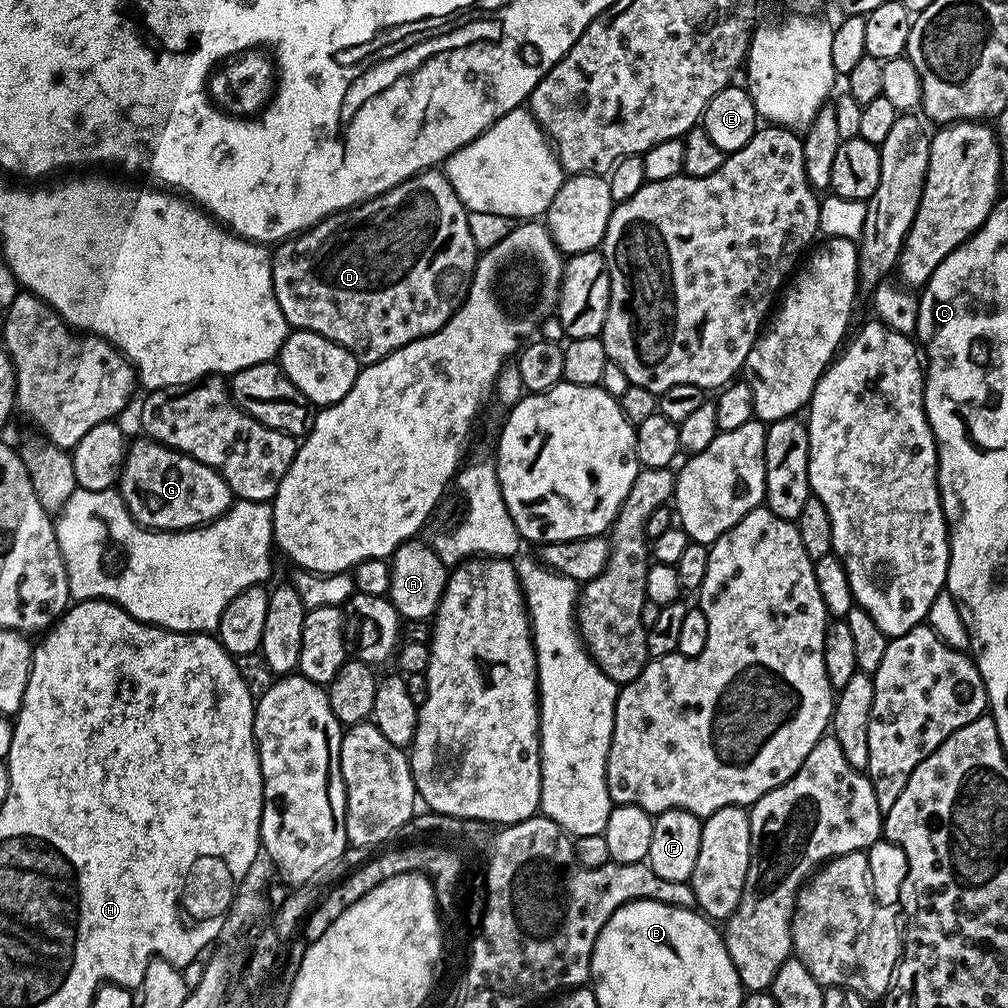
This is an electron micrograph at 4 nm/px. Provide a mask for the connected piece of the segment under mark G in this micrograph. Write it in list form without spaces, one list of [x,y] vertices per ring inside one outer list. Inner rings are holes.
[[[147,438],[127,445],[118,491],[141,528],[161,532],[200,528],[219,519],[234,503],[230,486],[213,468]]]

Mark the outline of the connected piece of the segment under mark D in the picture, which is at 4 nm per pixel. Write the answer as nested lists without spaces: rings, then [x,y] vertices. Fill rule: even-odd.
[[[429,170],[411,176],[406,182],[392,188],[380,196],[367,200],[347,212],[328,217],[321,224],[309,228],[290,240],[281,243],[271,253],[272,261],[272,285],[274,286],[274,298],[286,318],[289,329],[301,332],[313,332],[327,340],[333,340],[338,346],[342,346],[351,356],[355,356],[361,365],[373,364],[382,358],[386,358],[394,350],[406,346],[415,340],[421,340],[423,336],[429,336],[438,331],[451,318],[456,309],[464,303],[464,297],[468,294],[468,284],[472,281],[472,271],[476,268],[478,249],[470,234],[468,223],[469,211],[464,203],[454,194],[454,186],[450,186],[448,177],[440,170]]]

